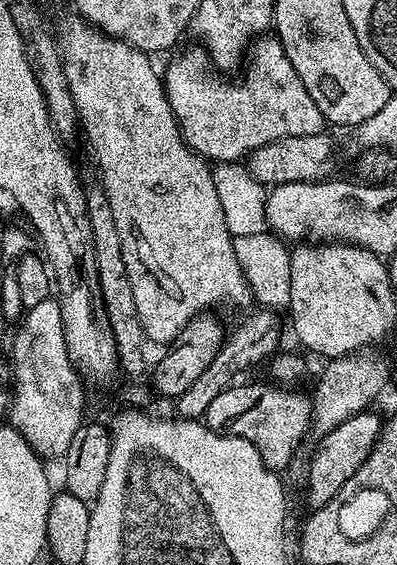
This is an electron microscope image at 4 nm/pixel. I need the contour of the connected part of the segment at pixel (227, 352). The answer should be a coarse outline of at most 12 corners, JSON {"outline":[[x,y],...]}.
{"outline":[[262,309],[227,336],[210,367],[175,400],[197,421],[230,375],[278,350],[279,314]]}

